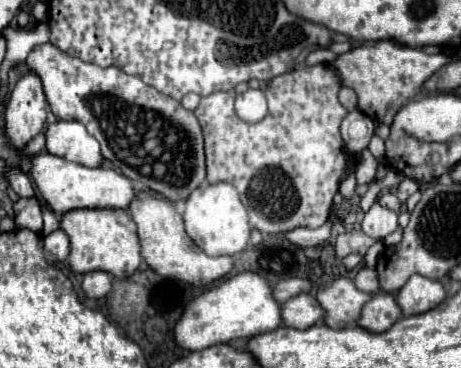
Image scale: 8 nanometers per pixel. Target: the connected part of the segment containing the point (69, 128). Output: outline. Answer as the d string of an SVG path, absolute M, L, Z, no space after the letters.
M56 121L46 129L46 151L86 167L102 165L98 141L78 121Z

